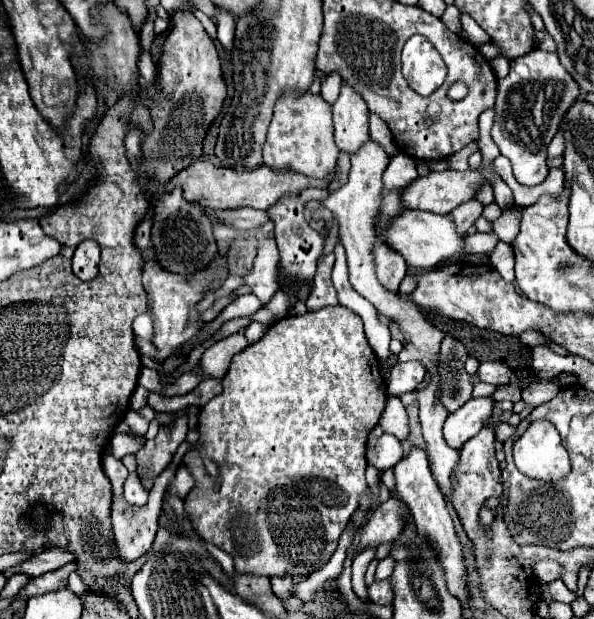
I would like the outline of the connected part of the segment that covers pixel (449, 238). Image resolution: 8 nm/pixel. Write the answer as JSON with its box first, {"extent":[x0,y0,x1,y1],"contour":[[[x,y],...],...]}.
{"extent":[380,210,466,268],"contour":[[[400,210],[396,216],[388,218],[386,224],[380,228],[380,240],[396,250],[410,268],[432,268],[440,260],[446,260],[450,256],[460,256],[460,260],[466,260],[466,252],[462,248],[464,236],[458,236],[454,222],[448,216],[422,212],[422,210]]]}

